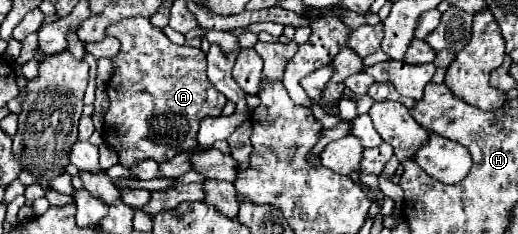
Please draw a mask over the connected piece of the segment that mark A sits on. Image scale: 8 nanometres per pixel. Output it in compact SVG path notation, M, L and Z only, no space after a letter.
M133 17L115 23L107 29L107 35L117 37L121 43L119 55L113 57L115 75L107 83L107 95L111 105L103 125L103 131L107 127L107 145L117 151L119 163L123 167L131 167L133 163L139 163L143 159L155 159L157 163L161 163L165 159L171 159L173 155L179 155L181 151L197 149L197 131L201 119L221 115L227 103L225 95L221 95L207 79L205 53L189 45L171 43L161 29L153 27L149 19L144 17Z

